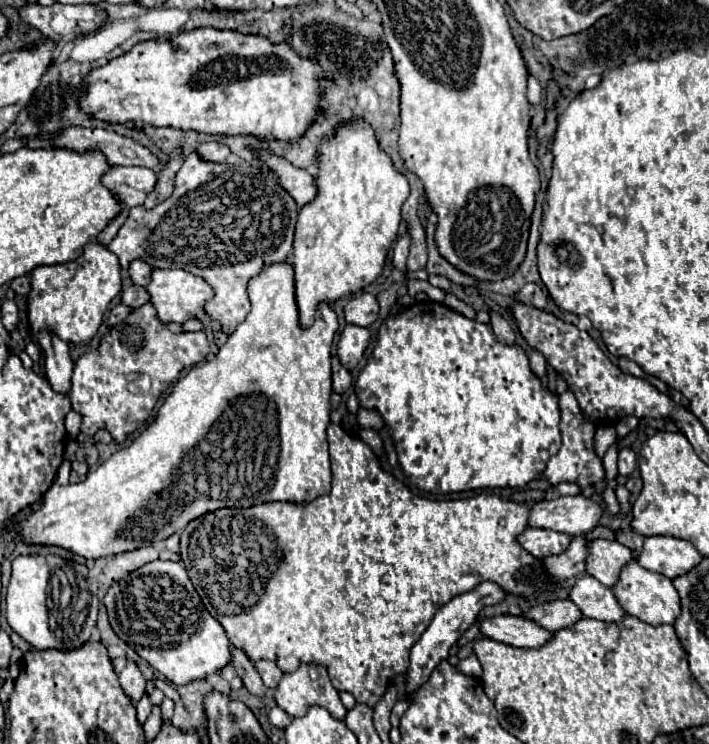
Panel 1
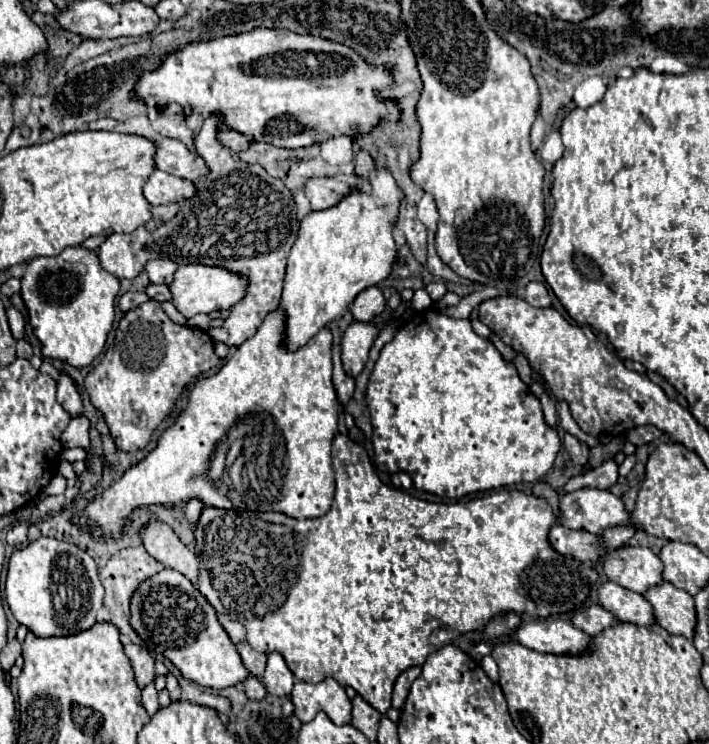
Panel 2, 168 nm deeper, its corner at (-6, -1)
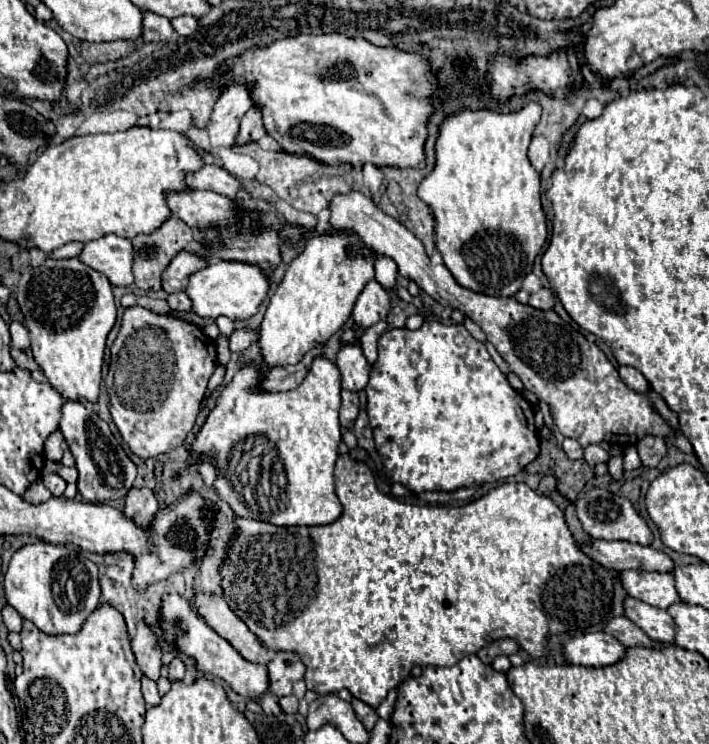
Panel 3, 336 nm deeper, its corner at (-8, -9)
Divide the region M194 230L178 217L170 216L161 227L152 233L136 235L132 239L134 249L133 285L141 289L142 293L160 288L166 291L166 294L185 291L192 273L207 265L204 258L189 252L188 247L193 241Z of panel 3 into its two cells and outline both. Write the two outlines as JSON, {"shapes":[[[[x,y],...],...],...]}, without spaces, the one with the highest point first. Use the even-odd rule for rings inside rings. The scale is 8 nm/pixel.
{"shapes":[[[[170,216],[161,227],[152,231],[152,233],[136,235],[132,239],[134,249],[133,285],[141,289],[142,293],[159,290],[161,288],[162,272],[164,269],[167,269],[168,264],[176,257],[177,253],[188,249],[193,241],[192,235],[194,230],[184,221],[178,219],[178,217]]],[[[189,249],[180,251],[162,272],[161,289],[166,291],[166,294],[185,291],[192,273],[206,265],[204,258],[190,253]]]]}

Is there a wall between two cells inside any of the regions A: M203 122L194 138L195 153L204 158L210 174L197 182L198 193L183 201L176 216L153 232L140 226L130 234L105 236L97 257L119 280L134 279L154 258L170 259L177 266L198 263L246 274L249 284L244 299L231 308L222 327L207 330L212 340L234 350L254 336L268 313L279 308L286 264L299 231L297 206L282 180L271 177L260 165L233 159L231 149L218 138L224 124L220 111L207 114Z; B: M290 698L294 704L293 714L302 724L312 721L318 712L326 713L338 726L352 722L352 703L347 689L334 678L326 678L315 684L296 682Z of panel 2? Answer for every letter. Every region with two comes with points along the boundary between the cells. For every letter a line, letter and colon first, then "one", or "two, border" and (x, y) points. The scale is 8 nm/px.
A: one
B: one

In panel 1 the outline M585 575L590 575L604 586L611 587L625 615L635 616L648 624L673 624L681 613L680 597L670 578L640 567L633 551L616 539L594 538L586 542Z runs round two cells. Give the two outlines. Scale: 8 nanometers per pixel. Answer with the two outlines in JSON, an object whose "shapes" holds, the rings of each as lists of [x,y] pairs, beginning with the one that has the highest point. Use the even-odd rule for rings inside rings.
{"shapes":[[[[594,538],[586,542],[585,575],[590,575],[604,586],[612,587],[618,574],[630,561],[635,561],[633,551],[616,539]]],[[[637,560],[630,561],[621,568],[617,582],[611,587],[616,600],[625,615],[635,616],[648,624],[673,624],[681,613],[680,597],[670,578],[666,578],[658,572],[651,572],[640,567]]]]}

